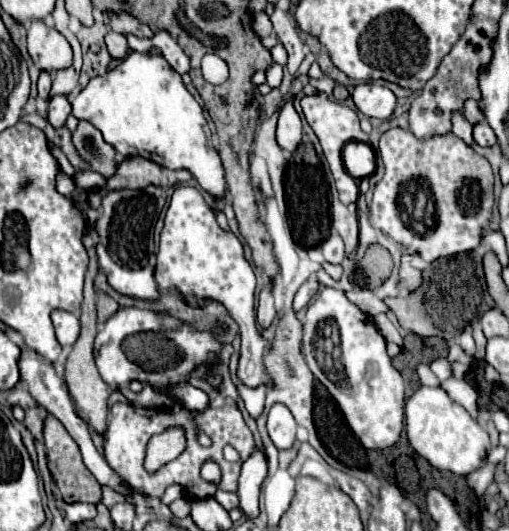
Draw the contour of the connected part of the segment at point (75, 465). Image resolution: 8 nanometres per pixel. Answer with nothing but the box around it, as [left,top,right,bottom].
[44,415,102,503]

